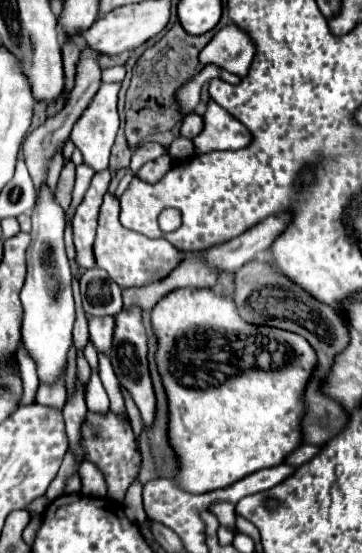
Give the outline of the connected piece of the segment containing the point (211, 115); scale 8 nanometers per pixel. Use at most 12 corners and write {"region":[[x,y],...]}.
{"region":[[212,98],[194,152],[236,150],[250,132]]}

